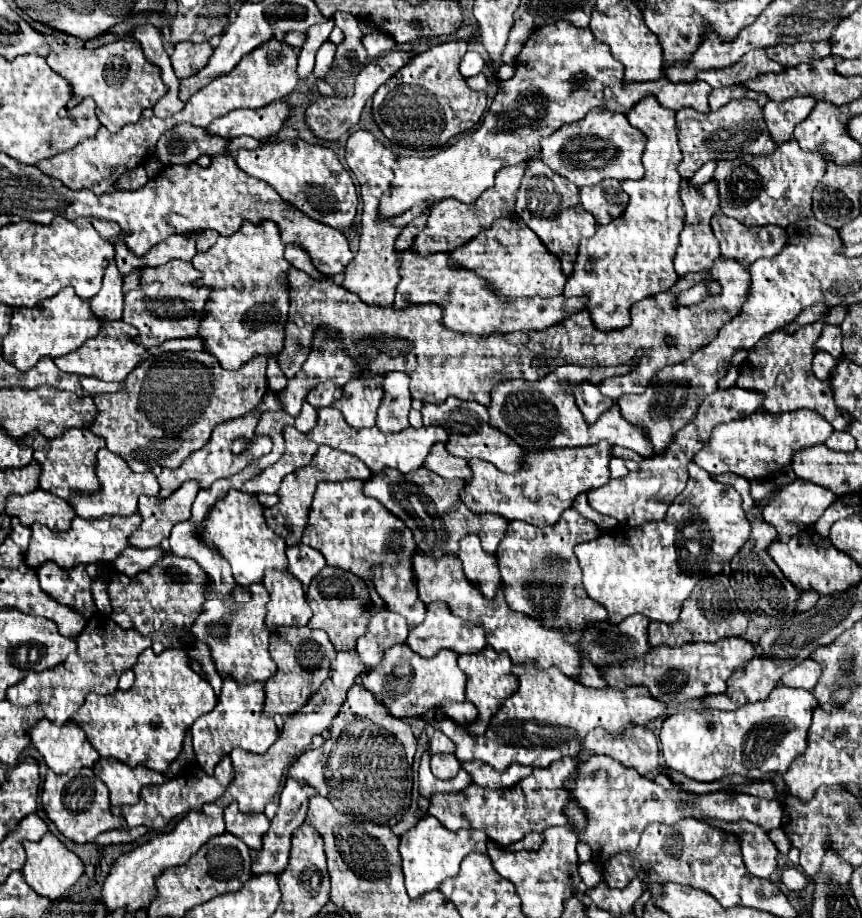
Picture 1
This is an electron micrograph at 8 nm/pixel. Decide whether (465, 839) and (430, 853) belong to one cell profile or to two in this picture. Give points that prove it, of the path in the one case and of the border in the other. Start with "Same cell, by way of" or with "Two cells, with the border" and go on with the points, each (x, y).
Same cell, by way of (451, 856)

